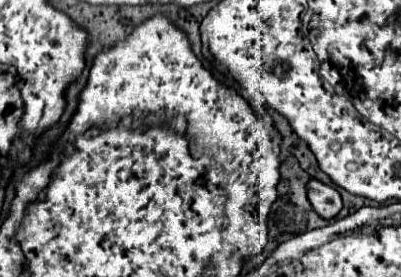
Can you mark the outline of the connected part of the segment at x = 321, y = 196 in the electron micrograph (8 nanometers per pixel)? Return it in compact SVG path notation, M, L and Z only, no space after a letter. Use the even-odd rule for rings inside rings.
M314 178L308 182L308 200L314 206L314 210L326 220L332 220L342 210L342 198L338 190Z

